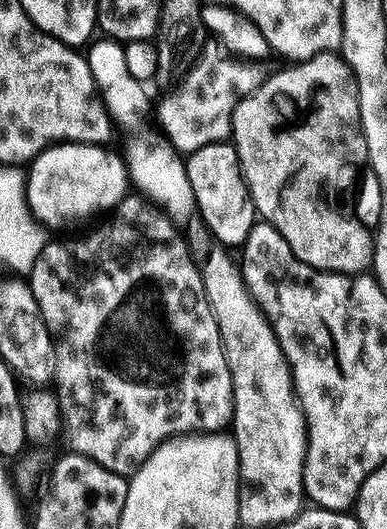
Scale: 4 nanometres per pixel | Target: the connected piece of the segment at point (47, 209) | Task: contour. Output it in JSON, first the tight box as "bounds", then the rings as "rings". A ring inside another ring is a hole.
{"bounds":[26,144,128,227],"rings":[[[55,144],[29,163],[26,203],[43,227],[70,226],[77,218],[113,211],[127,197],[128,167],[98,144]]]}

